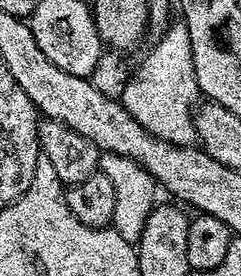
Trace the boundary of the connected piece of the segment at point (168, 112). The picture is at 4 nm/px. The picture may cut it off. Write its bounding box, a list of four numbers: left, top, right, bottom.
[119,24,199,146]

